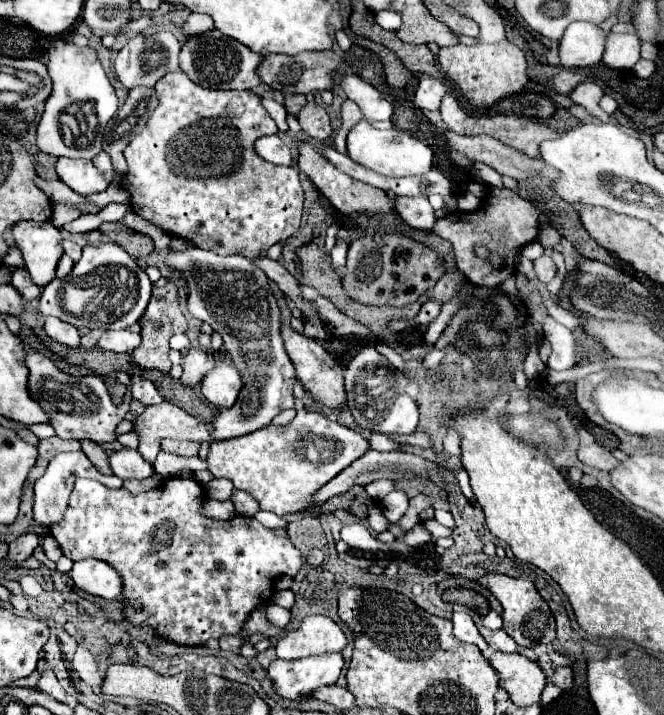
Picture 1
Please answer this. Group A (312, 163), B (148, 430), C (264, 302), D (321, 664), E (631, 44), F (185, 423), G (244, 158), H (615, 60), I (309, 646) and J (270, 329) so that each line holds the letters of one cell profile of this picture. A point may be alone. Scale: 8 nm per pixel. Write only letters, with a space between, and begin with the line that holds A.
A
B F
C J
D
E H
G
I

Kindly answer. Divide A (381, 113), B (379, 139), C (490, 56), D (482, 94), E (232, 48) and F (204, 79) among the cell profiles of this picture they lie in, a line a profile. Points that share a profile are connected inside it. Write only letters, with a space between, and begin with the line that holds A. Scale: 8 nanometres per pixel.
A
B
C D
E F

